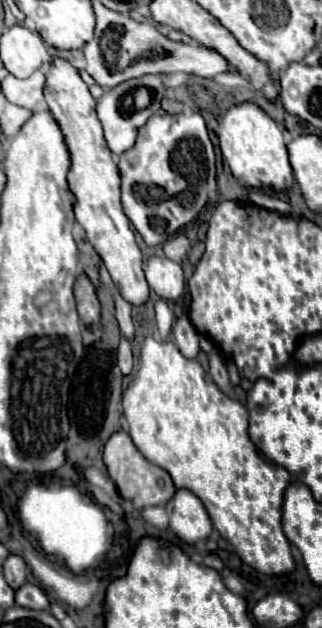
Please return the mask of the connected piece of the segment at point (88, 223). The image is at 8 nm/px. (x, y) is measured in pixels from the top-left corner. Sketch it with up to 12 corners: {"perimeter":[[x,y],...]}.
{"perimeter":[[59,57],[45,101],[71,153],[75,219],[121,297],[145,305],[141,249],[95,99]]}

